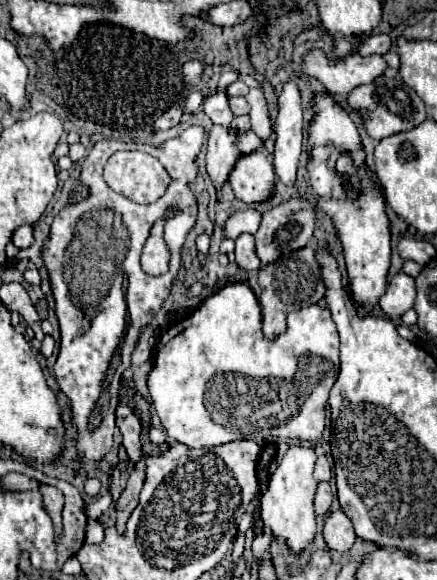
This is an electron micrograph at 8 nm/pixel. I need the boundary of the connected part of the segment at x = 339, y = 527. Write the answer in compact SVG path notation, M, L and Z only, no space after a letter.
M334 511L328 515L324 523L324 539L332 551L340 551L340 553L348 551L354 545L356 537L354 537L352 521L344 515L344 511Z

